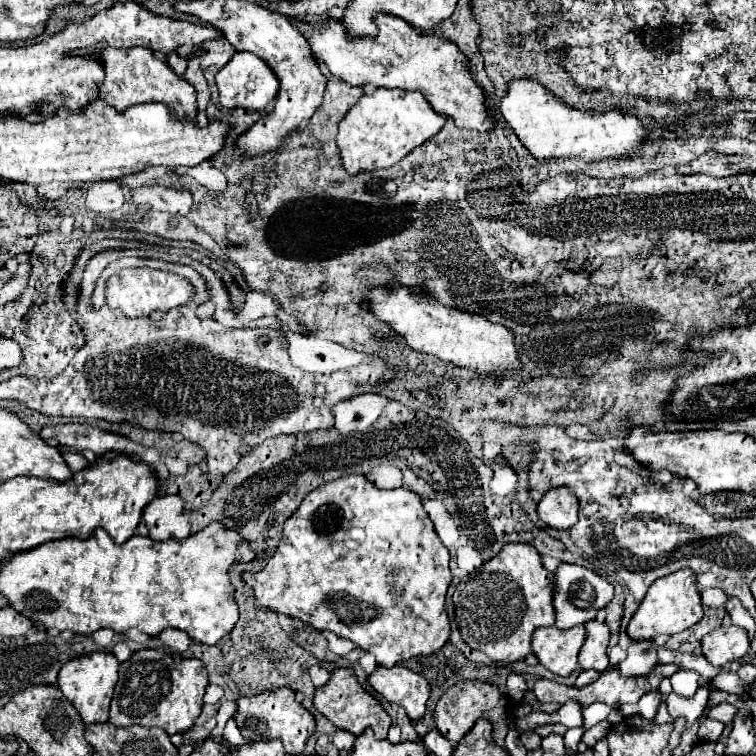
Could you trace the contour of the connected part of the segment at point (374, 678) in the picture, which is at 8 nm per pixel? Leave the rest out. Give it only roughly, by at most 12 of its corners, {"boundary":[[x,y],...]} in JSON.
{"boundary":[[379,666],[369,684],[413,722],[431,686],[405,666]]}

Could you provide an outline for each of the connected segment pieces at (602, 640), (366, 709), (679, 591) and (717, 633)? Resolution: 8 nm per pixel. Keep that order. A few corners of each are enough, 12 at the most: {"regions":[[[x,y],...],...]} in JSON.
{"regions":[[[597,620],[587,626],[579,652],[583,670],[605,672],[609,628]],[[335,668],[313,706],[341,730],[387,738],[391,716],[359,684]],[[693,570],[653,582],[631,640],[683,632],[703,618]],[[719,626],[703,636],[713,666],[739,660],[749,650],[747,630]]]}

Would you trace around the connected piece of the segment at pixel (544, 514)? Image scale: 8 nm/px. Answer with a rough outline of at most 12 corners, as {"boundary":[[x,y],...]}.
{"boundary":[[549,490],[537,508],[545,526],[569,530],[579,502],[571,490]]}

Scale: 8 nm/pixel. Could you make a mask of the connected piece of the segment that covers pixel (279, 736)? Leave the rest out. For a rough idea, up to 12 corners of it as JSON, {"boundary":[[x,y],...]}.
{"boundary":[[289,688],[239,698],[235,722],[251,742],[301,754],[313,714]]}

